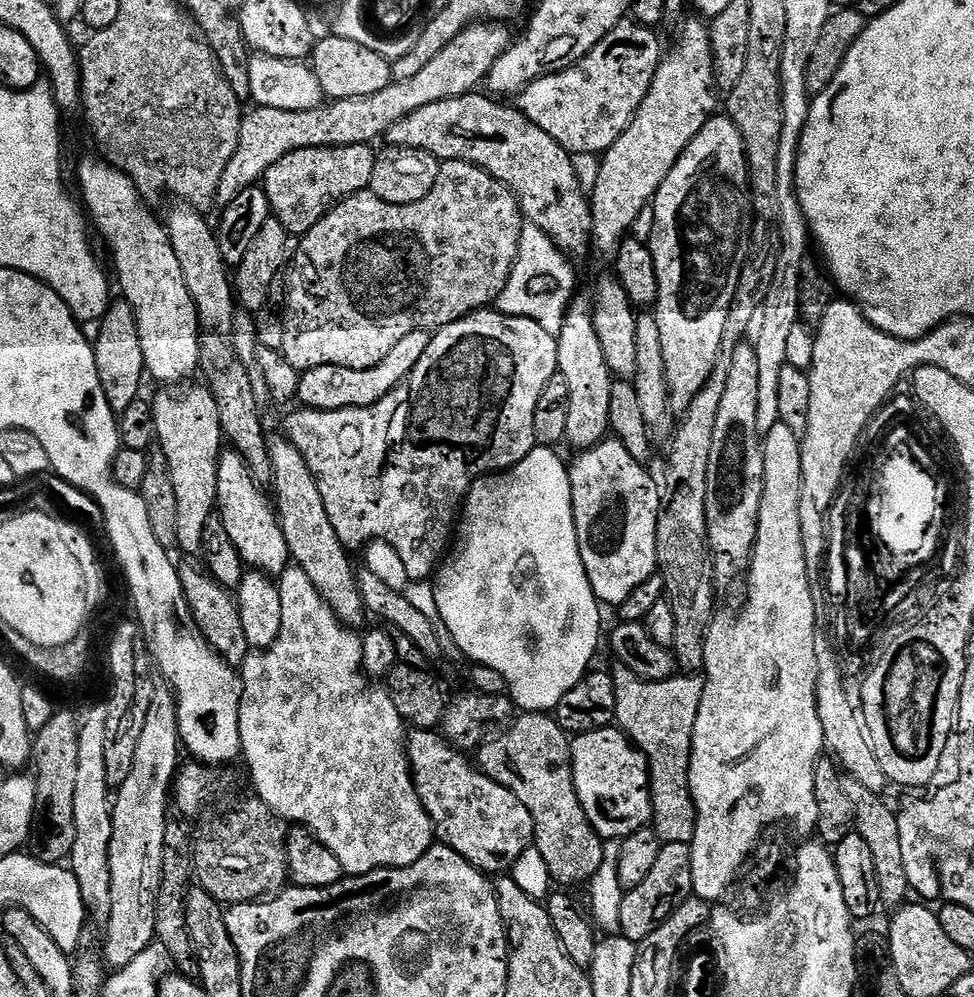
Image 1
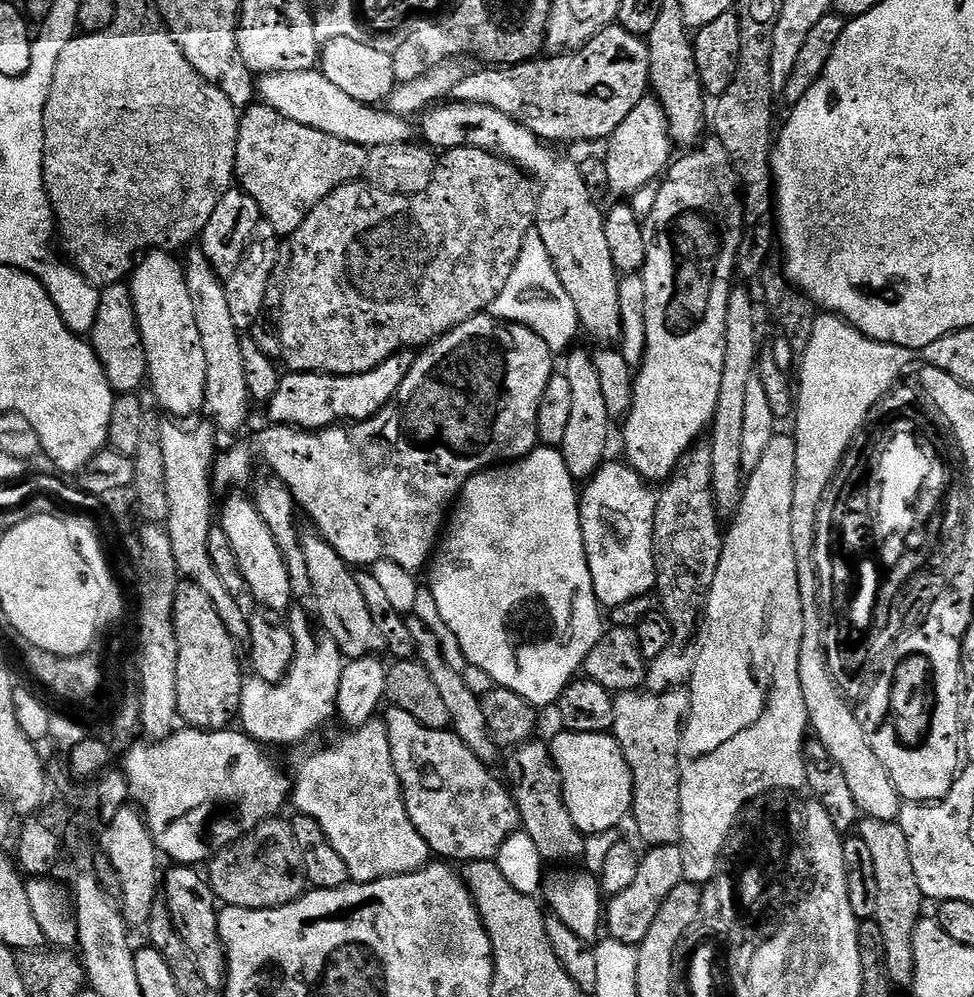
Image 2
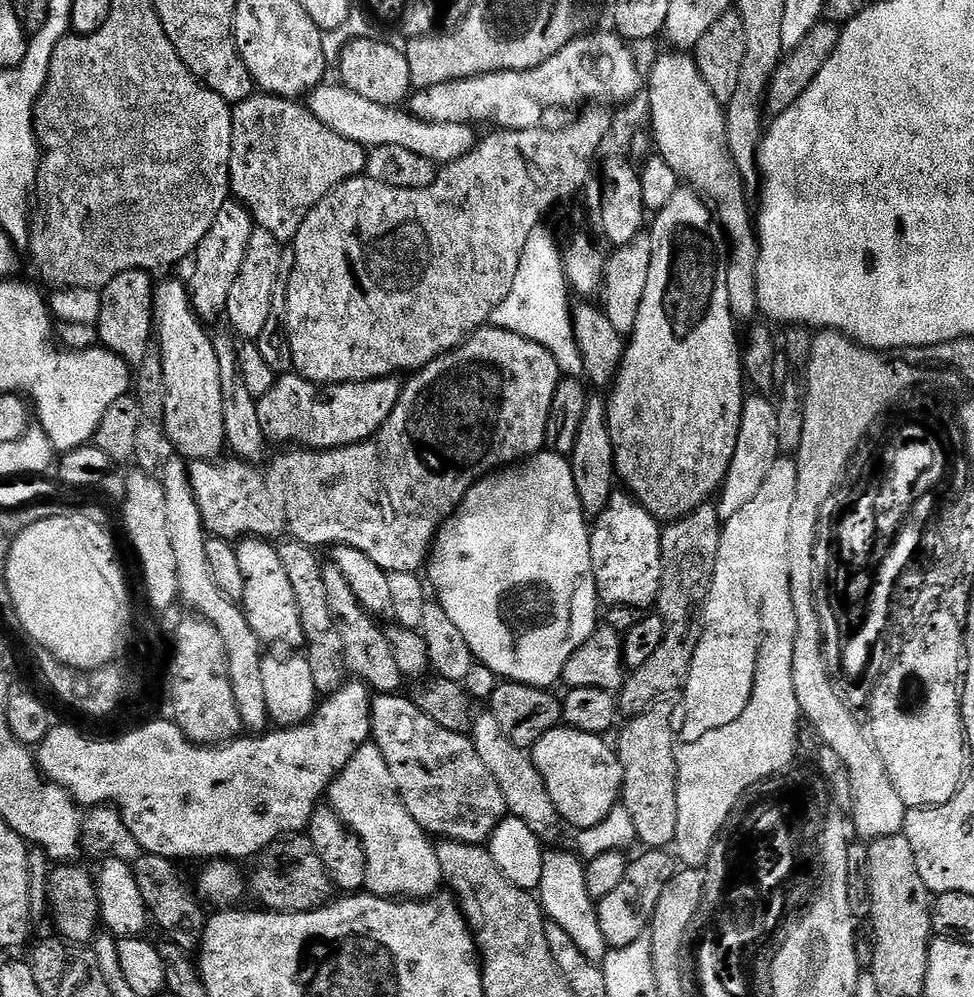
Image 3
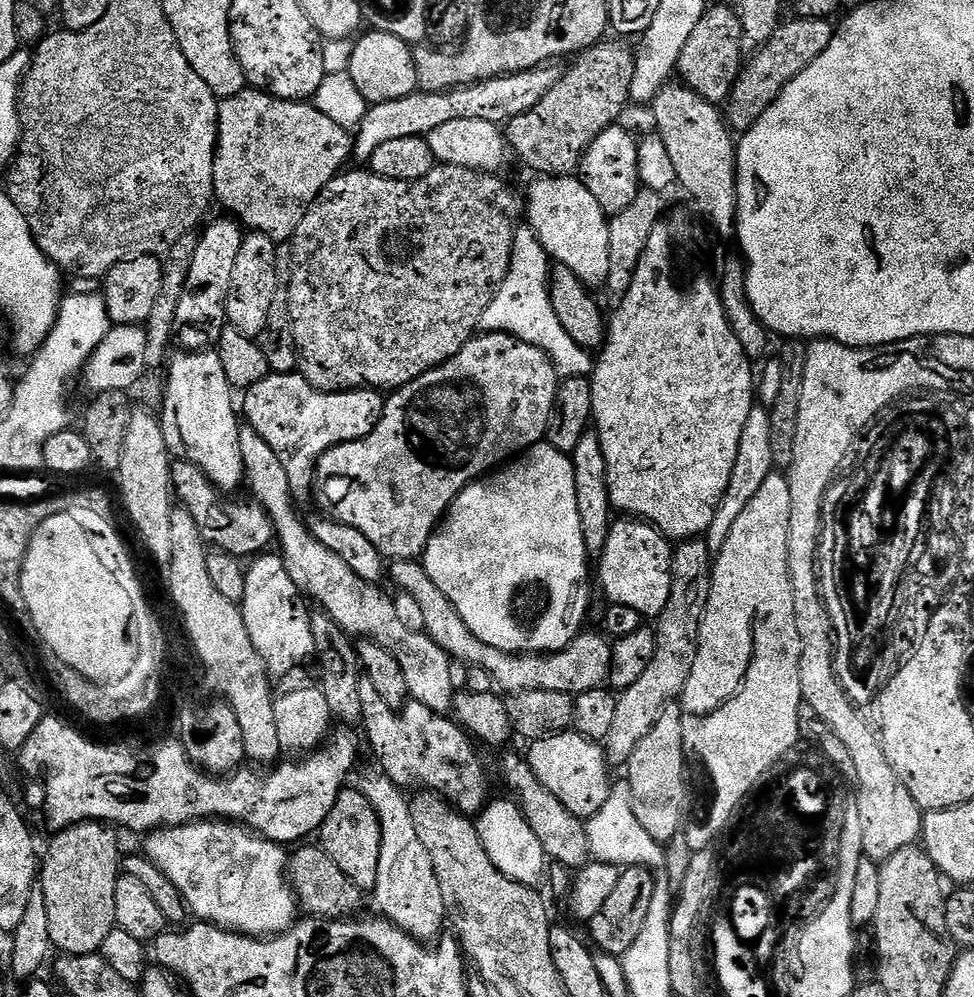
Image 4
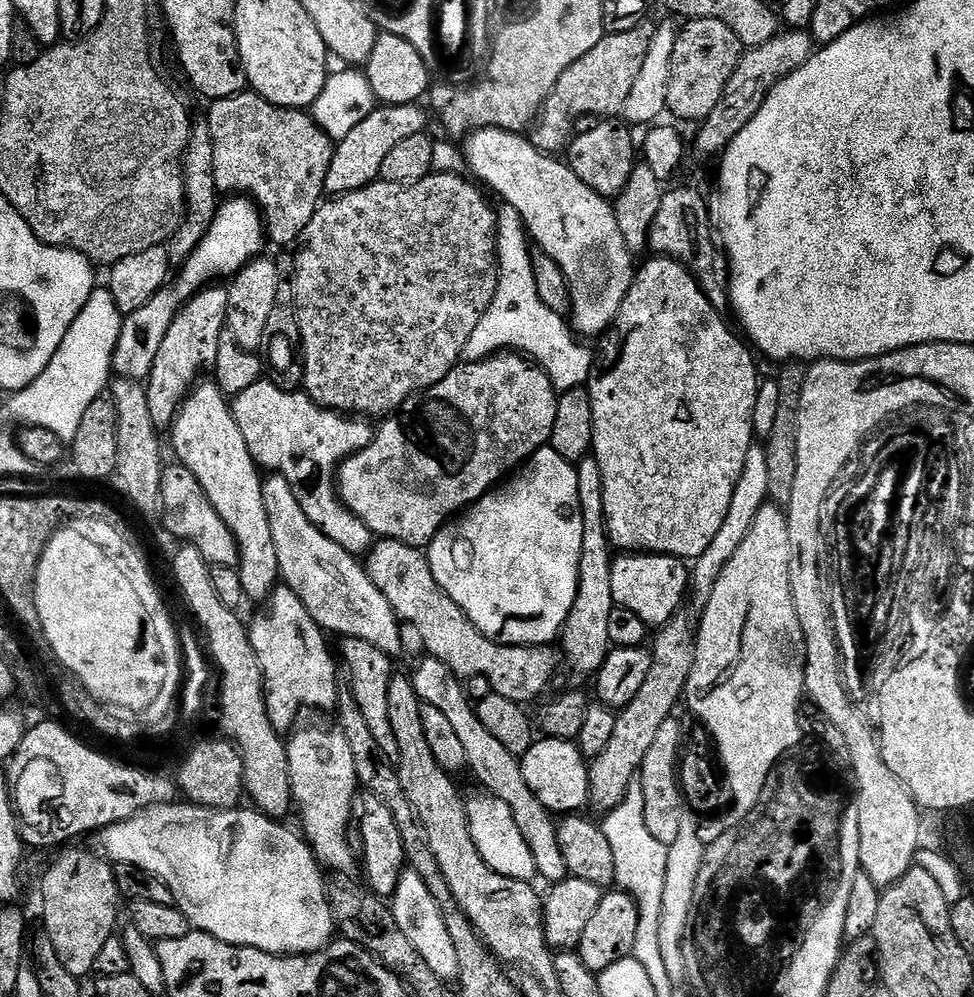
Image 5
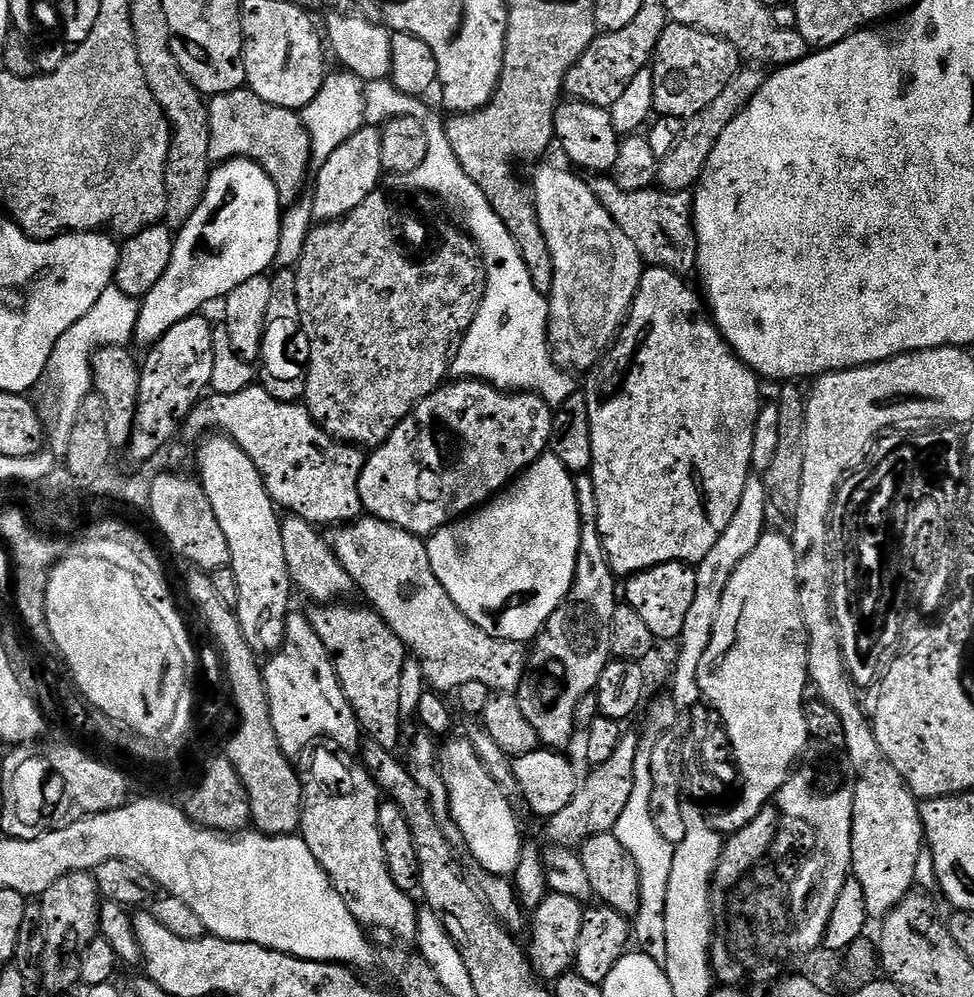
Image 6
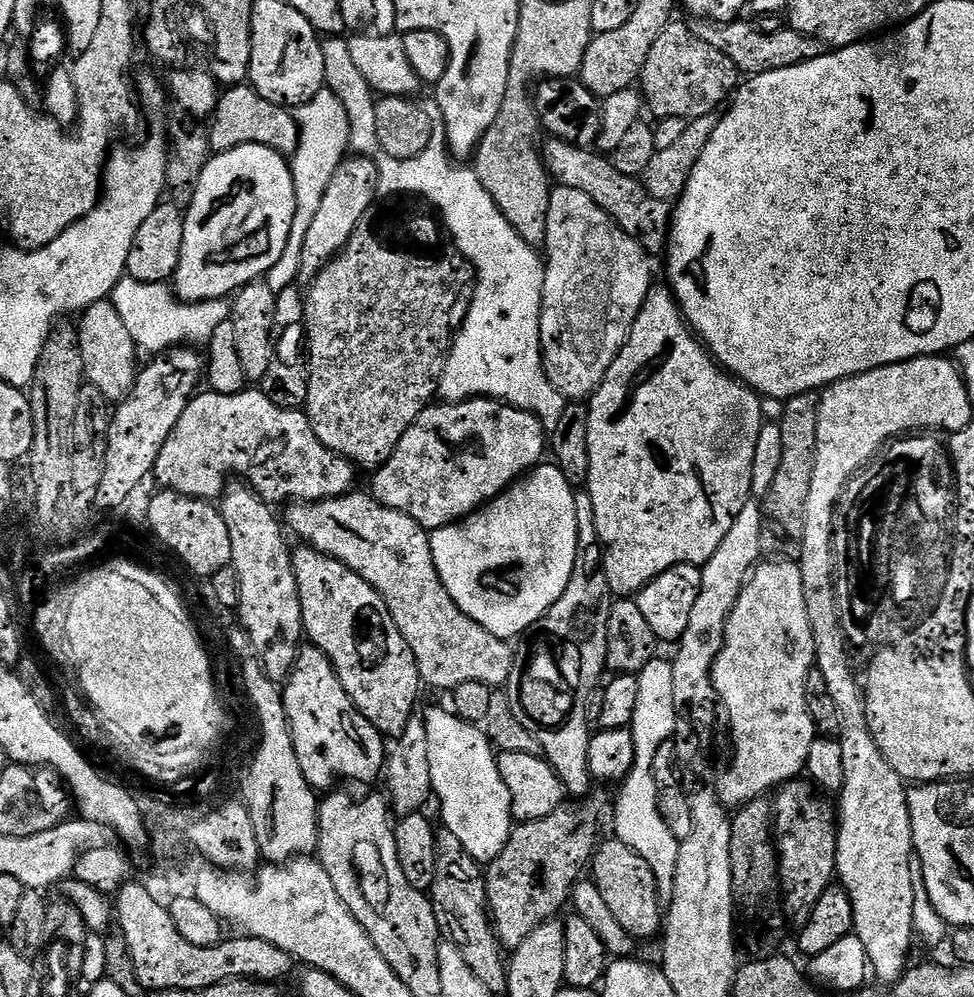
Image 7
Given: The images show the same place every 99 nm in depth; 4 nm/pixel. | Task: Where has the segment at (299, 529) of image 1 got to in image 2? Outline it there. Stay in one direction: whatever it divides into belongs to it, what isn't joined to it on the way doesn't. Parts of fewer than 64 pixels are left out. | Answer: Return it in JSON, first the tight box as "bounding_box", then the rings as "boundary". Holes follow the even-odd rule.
{"bounding_box":[300,530,386,660],"boundary":[[[315,530],[305,531],[300,541],[310,573],[311,599],[316,600],[316,610],[320,614],[320,624],[325,628],[323,631],[326,636],[337,644],[342,656],[348,660],[383,653],[386,645],[382,633],[372,621],[370,606],[366,606],[366,598],[358,587],[353,565],[346,563],[338,554],[338,550],[334,550],[334,546],[330,546],[330,542],[322,539]]]}

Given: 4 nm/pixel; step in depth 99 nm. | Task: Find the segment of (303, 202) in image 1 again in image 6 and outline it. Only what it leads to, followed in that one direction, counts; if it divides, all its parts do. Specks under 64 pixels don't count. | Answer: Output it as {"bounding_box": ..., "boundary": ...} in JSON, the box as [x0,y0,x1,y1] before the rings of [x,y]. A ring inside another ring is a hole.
{"bounding_box":[207,86,312,206],"boundary":[[[245,86],[211,97],[207,101],[210,124],[209,158],[219,166],[228,160],[253,160],[274,182],[280,192],[281,205],[291,206],[301,199],[304,179],[309,179],[312,143],[301,113],[291,108],[262,102],[258,94]]]}

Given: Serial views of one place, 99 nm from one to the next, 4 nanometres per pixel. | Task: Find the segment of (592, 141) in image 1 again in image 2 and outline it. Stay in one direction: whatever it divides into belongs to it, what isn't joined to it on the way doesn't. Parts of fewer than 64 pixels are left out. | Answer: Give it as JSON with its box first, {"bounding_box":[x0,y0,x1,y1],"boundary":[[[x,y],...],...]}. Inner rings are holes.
{"bounding_box":[454,26,650,144],"boundary":[[[619,26],[604,28],[589,44],[585,44],[580,51],[570,52],[567,56],[549,55],[547,59],[537,58],[535,60],[528,60],[524,64],[513,64],[511,66],[484,66],[481,67],[484,68],[481,72],[469,71],[464,76],[462,82],[458,82],[454,93],[455,103],[477,104],[478,106],[490,106],[494,110],[502,110],[502,114],[506,114],[506,118],[514,118],[514,122],[526,126],[526,130],[530,130],[545,142],[561,140],[564,144],[576,144],[579,140],[607,141],[614,134],[614,130],[618,130],[618,126],[622,126],[626,114],[630,114],[630,110],[634,110],[634,106],[638,106],[638,102],[642,102],[642,98],[649,95],[650,81],[648,75],[650,74],[650,54],[648,53],[648,45],[641,37],[630,34],[625,28]]]}

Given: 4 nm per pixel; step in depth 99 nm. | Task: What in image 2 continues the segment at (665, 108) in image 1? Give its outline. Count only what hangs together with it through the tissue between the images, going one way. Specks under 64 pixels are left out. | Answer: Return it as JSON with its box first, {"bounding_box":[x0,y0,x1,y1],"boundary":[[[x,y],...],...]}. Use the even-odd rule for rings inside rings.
{"bounding_box":[604,94,674,198],"boundary":[[[649,94],[626,114],[622,126],[614,130],[607,141],[608,157],[604,160],[604,172],[608,175],[608,188],[616,198],[630,198],[642,186],[659,181],[665,175],[673,159],[674,145],[668,134],[668,119],[655,95]]]}

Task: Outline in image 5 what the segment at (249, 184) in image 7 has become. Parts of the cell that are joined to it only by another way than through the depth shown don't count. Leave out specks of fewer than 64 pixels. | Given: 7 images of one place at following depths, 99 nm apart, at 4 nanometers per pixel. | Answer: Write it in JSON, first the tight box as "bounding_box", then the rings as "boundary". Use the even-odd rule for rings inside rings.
{"bounding_box":[111,194,266,382],"boundary":[[[240,194],[225,199],[217,208],[208,232],[188,260],[178,268],[170,286],[161,288],[154,293],[148,304],[126,316],[121,326],[116,352],[113,354],[111,371],[117,377],[128,377],[129,380],[139,382],[147,381],[154,366],[154,358],[158,358],[158,346],[162,346],[162,338],[166,338],[170,322],[174,322],[184,303],[195,296],[201,288],[219,281],[216,280],[219,276],[231,278],[237,272],[241,272],[251,260],[265,251],[264,244],[266,245],[264,221],[255,203]]]}

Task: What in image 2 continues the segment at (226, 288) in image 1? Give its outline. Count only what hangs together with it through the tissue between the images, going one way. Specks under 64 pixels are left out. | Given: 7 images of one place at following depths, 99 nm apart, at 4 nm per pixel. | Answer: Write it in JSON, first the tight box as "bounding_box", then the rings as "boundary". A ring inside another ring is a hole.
{"bounding_box":[183,246,253,433],"boundary":[[[196,246],[188,254],[188,260],[183,261],[184,277],[190,290],[190,302],[194,302],[194,322],[198,322],[202,350],[206,354],[204,412],[221,433],[240,432],[248,420],[248,404],[253,403],[246,386],[246,366],[242,363],[242,332],[234,326],[234,318],[230,315],[230,306],[226,303],[225,281],[210,266],[204,249]]]}

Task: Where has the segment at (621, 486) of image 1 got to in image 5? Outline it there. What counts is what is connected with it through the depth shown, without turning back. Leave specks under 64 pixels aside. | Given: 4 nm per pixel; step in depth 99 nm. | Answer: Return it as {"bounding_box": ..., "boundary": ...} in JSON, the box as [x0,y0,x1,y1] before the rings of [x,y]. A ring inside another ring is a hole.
{"bounding_box":[610,554,690,629],"boundary":[[[620,554],[612,561],[610,590],[614,590],[617,608],[634,610],[642,622],[660,629],[685,607],[684,596],[690,592],[690,568],[685,561],[674,556],[659,554]]]}

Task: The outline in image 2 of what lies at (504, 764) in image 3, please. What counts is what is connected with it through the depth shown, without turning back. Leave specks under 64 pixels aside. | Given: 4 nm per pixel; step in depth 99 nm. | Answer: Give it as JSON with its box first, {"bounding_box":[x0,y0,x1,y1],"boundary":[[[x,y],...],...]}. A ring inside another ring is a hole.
{"bounding_box":[407,614,498,765],"boundary":[[[416,614],[407,617],[410,638],[414,638],[414,646],[416,647],[415,659],[419,660],[422,666],[426,666],[430,678],[434,678],[434,684],[438,686],[438,691],[442,693],[442,698],[444,699],[446,710],[450,713],[456,736],[462,738],[462,742],[466,742],[466,746],[470,746],[472,753],[483,764],[495,765],[498,745],[496,739],[492,737],[490,726],[486,722],[486,714],[484,713],[481,697],[475,696],[467,688],[463,671],[459,667],[457,669],[452,668],[451,662],[444,657],[444,648],[440,645],[439,634],[426,621],[419,620],[418,617],[419,615]]]}

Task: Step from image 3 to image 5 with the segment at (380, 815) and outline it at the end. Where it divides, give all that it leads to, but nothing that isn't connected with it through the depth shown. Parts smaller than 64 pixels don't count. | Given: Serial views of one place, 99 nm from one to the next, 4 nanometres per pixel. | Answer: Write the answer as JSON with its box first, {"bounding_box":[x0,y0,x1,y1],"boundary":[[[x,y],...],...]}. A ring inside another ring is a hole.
{"bounding_box":[390,870,460,981],"boundary":[[[405,870],[400,873],[396,891],[390,897],[390,907],[394,922],[398,922],[398,930],[406,934],[408,941],[414,942],[414,950],[422,954],[422,962],[426,962],[426,966],[430,966],[430,970],[434,970],[440,980],[455,981],[460,975],[460,963],[458,953],[454,950],[454,941],[450,938],[450,930],[446,930],[444,911],[417,872]]]}

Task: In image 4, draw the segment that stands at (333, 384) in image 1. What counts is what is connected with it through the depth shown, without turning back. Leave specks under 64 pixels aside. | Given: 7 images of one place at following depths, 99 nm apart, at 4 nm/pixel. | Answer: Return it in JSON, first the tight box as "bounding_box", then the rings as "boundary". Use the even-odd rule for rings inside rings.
{"bounding_box":[242,371,386,502],"boundary":[[[299,371],[269,374],[265,380],[247,389],[243,396],[242,416],[247,427],[254,429],[262,442],[278,454],[286,466],[292,495],[300,502],[313,495],[316,463],[340,444],[365,440],[380,425],[386,403],[379,391],[369,387],[354,392],[318,392]]]}

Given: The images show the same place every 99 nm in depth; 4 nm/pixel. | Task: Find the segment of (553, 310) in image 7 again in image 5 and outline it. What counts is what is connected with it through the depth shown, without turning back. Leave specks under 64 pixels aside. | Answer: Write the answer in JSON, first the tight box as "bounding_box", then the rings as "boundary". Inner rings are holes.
{"bounding_box":[462,128,634,337],"boundary":[[[478,128],[463,141],[462,153],[467,171],[472,171],[471,175],[481,185],[489,184],[501,196],[499,199],[503,203],[514,206],[535,247],[550,254],[550,258],[562,266],[572,303],[571,327],[581,337],[603,337],[620,313],[622,302],[634,279],[634,253],[626,246],[622,230],[618,230],[615,207],[605,197],[590,190],[590,186],[586,186],[586,182],[582,182],[582,178],[578,178],[578,174],[574,174],[574,170],[563,159],[547,152],[539,152],[527,135],[507,132],[501,128]]]}

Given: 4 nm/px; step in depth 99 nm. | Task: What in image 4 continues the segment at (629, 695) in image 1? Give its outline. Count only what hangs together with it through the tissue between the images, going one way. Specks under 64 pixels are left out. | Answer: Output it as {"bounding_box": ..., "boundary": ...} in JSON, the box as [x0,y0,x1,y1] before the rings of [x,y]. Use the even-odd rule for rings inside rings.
{"bounding_box":[626,703,686,846],"boundary":[[[679,703],[668,704],[662,710],[654,730],[638,742],[638,750],[628,759],[626,786],[632,795],[632,809],[646,834],[659,844],[667,846],[675,836],[681,835],[680,823],[684,820],[684,780],[686,784],[686,753],[684,751],[684,726]]]}

